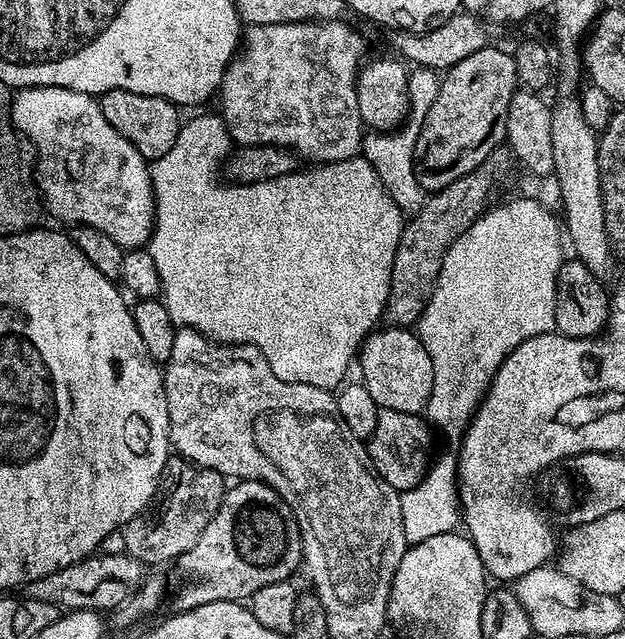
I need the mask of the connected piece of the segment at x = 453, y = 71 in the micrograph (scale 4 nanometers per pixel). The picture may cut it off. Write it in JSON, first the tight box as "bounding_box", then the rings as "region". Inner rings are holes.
{"bounding_box":[416,48,517,191],"region":[[[491,48],[473,51],[446,70],[439,82],[437,99],[433,99],[416,141],[416,179],[425,191],[444,189],[461,175],[469,175],[504,142],[510,100],[517,92],[515,58],[508,50]]]}

